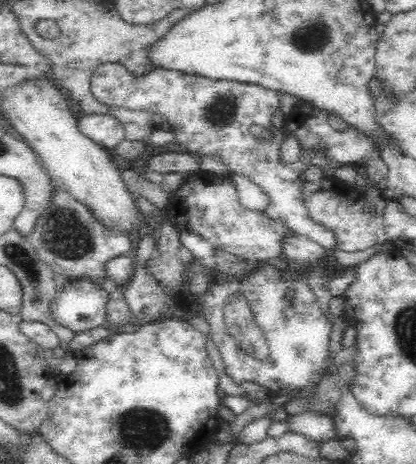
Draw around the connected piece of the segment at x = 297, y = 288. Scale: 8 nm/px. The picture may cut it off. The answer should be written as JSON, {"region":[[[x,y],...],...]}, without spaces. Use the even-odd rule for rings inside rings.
{"region":[[[251,261],[247,277],[245,275],[241,279],[231,277],[231,279],[221,279],[213,283],[205,297],[205,307],[203,307],[203,315],[211,325],[211,331],[207,335],[215,341],[227,365],[227,375],[237,385],[243,381],[253,381],[261,387],[267,387],[271,397],[289,395],[289,401],[283,405],[283,409],[289,403],[295,403],[299,405],[299,409],[305,411],[307,417],[327,417],[335,421],[339,415],[339,403],[329,395],[325,397],[319,395],[323,381],[333,379],[341,365],[341,361],[337,361],[337,357],[329,349],[329,337],[333,327],[331,317],[321,313],[317,305],[317,297],[313,295],[305,279],[303,281],[299,277],[285,279],[279,269],[281,267],[269,265],[267,261]],[[237,295],[249,303],[255,323],[269,343],[271,353],[269,353],[269,359],[265,361],[257,361],[249,357],[245,351],[237,347],[235,339],[227,333],[227,327],[223,321],[223,307],[231,297],[237,297]]]}

